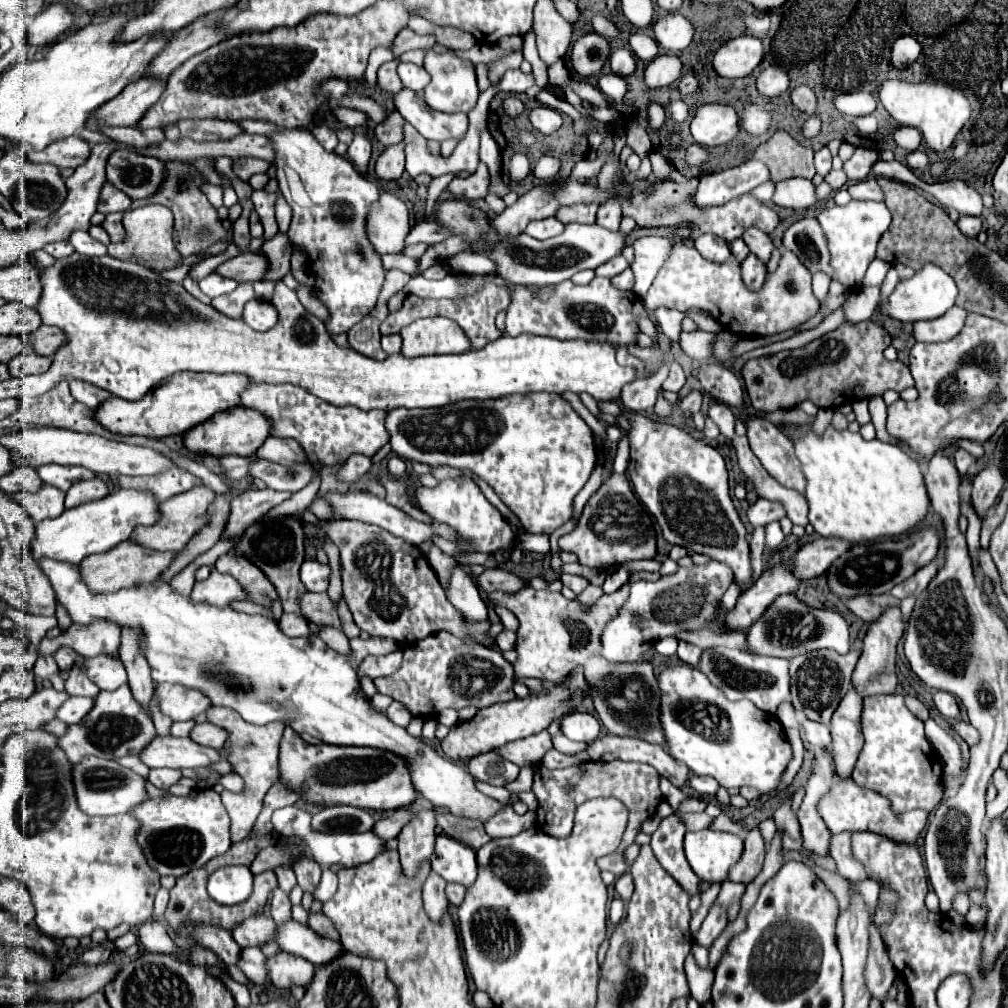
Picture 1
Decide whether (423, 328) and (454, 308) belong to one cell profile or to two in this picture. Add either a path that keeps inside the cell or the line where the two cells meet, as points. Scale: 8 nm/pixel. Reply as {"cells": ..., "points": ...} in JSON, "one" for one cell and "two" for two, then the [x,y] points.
{"cells":"two","points":[[399,333],[404,327],[411,325],[418,319],[445,317],[453,319],[462,328],[462,331],[464,331],[469,339],[471,350]]}

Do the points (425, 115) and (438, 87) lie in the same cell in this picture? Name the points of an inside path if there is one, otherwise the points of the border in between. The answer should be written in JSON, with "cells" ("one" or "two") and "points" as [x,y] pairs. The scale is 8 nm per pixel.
{"cells":"two","points":[[423,98],[436,111],[441,111],[442,113],[462,112],[467,114]]}

